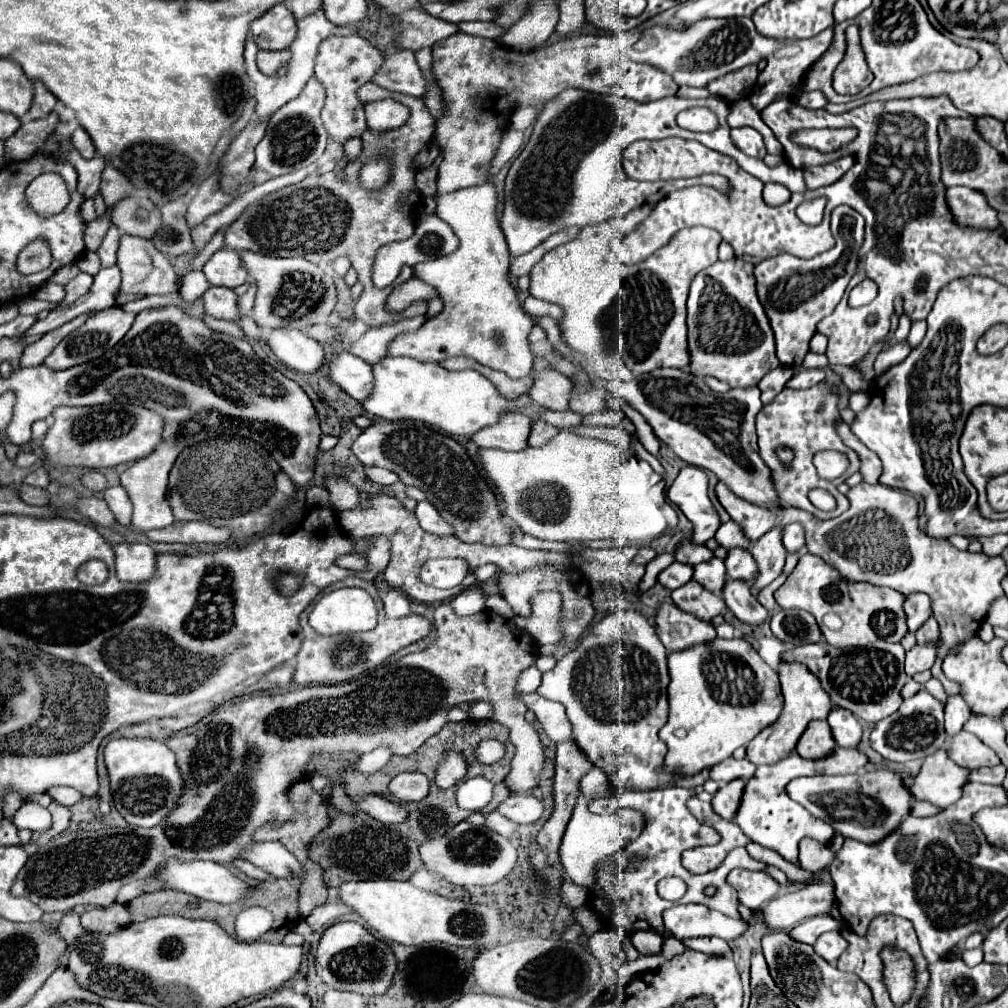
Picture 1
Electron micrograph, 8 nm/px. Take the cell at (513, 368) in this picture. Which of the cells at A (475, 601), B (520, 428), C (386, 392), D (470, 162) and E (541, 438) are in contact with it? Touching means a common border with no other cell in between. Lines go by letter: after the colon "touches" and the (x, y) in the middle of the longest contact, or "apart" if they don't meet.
A: apart
B: apart
C: touches (413, 358)
D: touches (443, 194)
E: apart

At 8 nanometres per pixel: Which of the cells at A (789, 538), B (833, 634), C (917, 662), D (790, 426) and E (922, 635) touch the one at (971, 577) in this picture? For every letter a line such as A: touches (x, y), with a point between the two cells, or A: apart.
A: touches (803, 531)
B: touches (853, 580)
C: touches (935, 656)
D: touches (817, 516)
E: touches (939, 627)

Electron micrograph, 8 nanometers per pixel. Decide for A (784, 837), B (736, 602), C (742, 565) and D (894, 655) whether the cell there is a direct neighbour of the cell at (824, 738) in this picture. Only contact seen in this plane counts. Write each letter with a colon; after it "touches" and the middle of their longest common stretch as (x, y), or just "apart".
A: touches (817, 758)
B: apart
C: apart
D: apart

